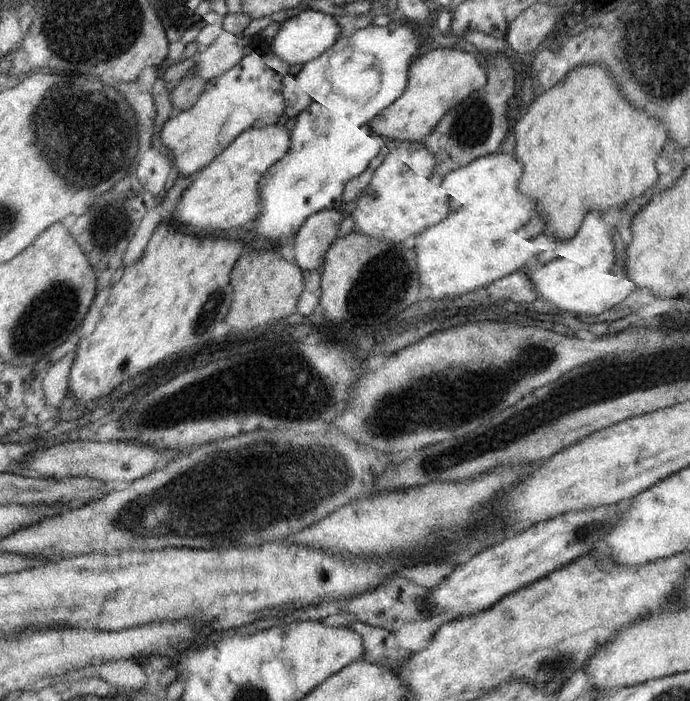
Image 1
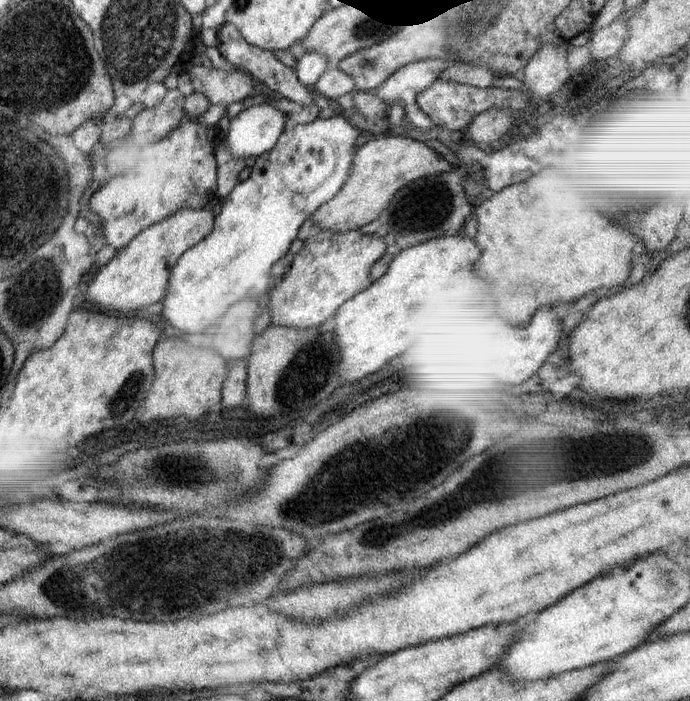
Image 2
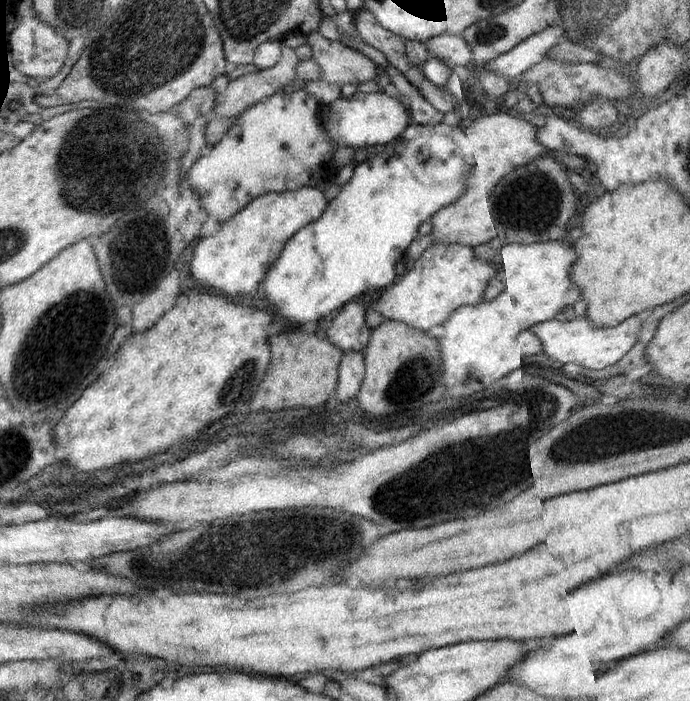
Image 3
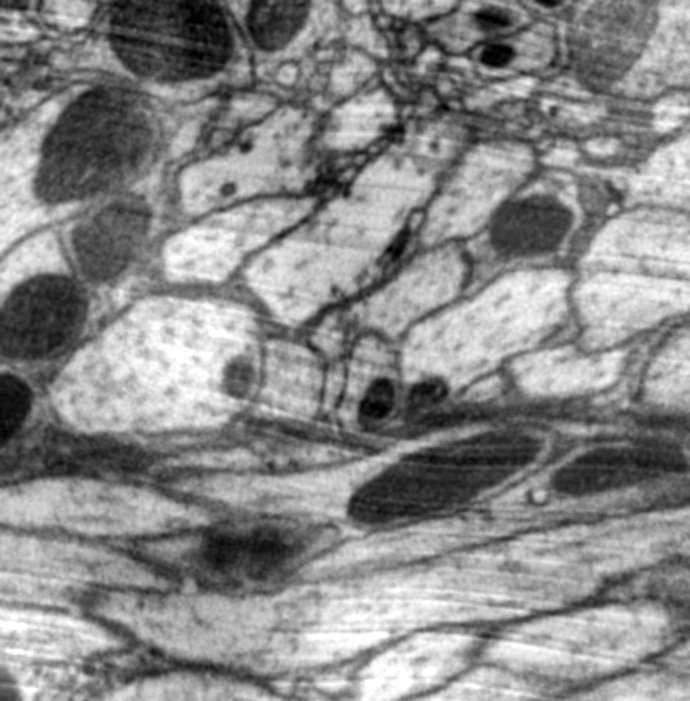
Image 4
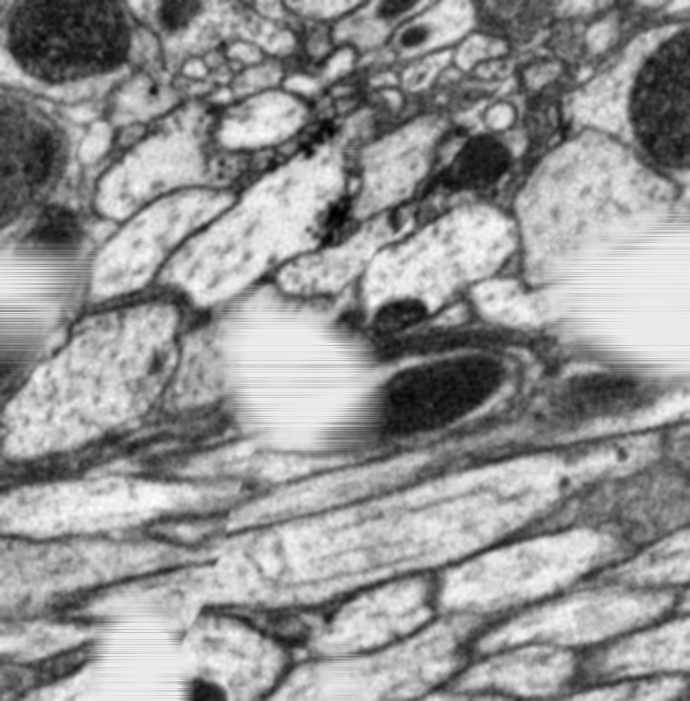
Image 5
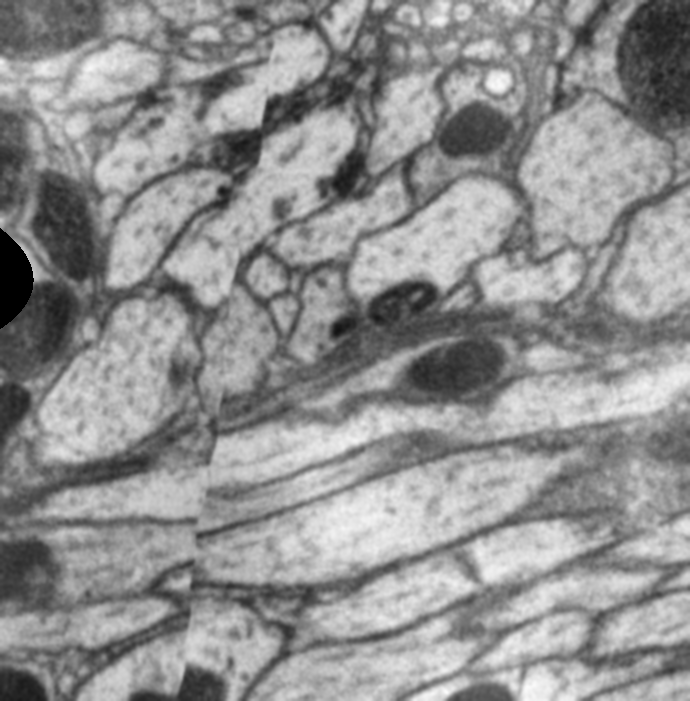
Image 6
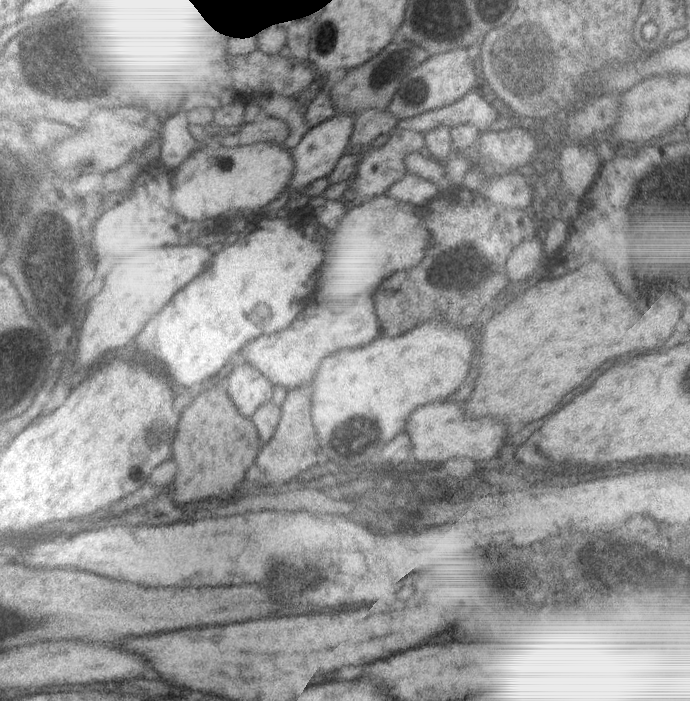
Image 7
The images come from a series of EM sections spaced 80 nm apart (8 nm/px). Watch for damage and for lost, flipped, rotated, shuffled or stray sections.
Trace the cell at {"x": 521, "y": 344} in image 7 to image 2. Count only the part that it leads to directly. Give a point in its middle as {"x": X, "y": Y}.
{"x": 544, "y": 240}

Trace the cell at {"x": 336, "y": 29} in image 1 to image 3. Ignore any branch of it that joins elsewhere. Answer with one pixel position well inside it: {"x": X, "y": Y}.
{"x": 372, "y": 119}

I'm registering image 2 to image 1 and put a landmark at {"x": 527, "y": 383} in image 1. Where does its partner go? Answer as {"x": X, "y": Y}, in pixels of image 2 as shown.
{"x": 457, "y": 457}

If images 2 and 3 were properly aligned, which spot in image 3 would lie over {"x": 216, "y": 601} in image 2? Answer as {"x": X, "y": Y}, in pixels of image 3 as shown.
{"x": 297, "y": 586}

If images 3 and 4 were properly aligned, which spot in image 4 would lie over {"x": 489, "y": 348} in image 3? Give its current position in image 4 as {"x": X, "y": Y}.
{"x": 463, "y": 353}

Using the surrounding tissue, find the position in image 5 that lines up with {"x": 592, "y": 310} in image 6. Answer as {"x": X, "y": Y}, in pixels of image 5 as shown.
{"x": 569, "y": 342}

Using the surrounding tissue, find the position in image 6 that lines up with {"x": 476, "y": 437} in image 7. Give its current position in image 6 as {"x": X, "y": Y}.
{"x": 536, "y": 282}

